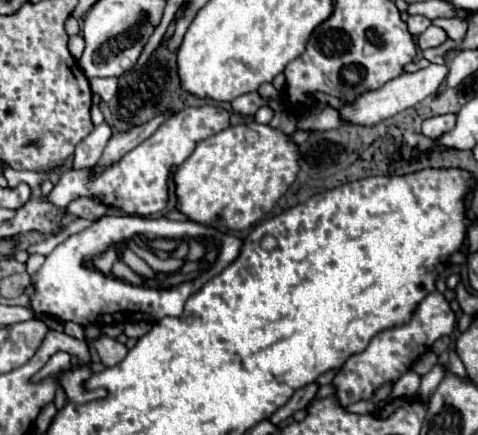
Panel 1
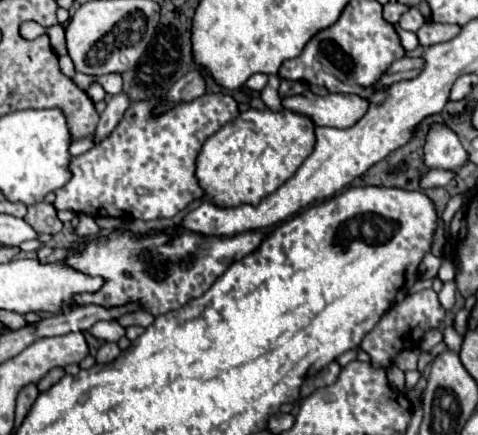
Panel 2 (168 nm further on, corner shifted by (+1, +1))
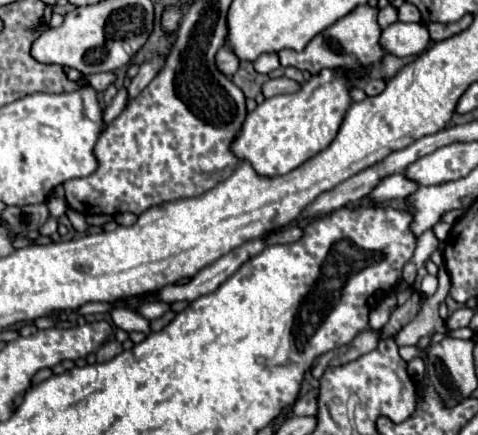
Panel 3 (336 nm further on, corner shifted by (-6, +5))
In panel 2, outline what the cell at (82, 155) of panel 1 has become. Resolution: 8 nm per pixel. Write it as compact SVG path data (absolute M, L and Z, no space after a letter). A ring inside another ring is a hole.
M116 94L110 98L106 110L102 112L100 116L100 122L98 122L98 128L96 128L96 136L94 136L94 142L102 142L106 136L110 136L114 132L114 128L120 124L124 112L128 108L128 98L124 94Z

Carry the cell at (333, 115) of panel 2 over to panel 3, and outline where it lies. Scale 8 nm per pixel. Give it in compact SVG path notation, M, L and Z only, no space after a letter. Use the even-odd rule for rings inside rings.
M281 76L281 78L269 78L261 86L261 92L263 92L265 98L271 98L271 96L277 96L277 94L283 94L283 92L295 92L295 88L299 88L299 82Z

